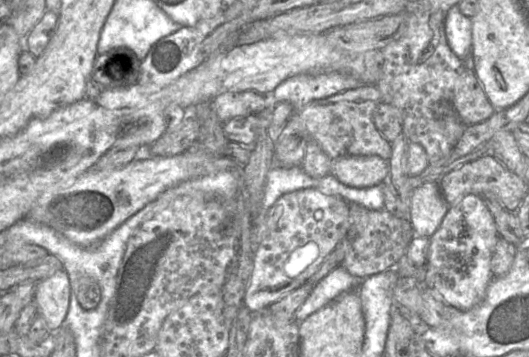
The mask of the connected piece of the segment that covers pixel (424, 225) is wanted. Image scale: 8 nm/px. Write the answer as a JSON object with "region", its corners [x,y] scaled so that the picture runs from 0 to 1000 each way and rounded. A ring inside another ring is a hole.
{"region":[[[828,504],[805,507],[786,524],[775,549],[775,605],[784,658],[813,667],[847,585]]]}

